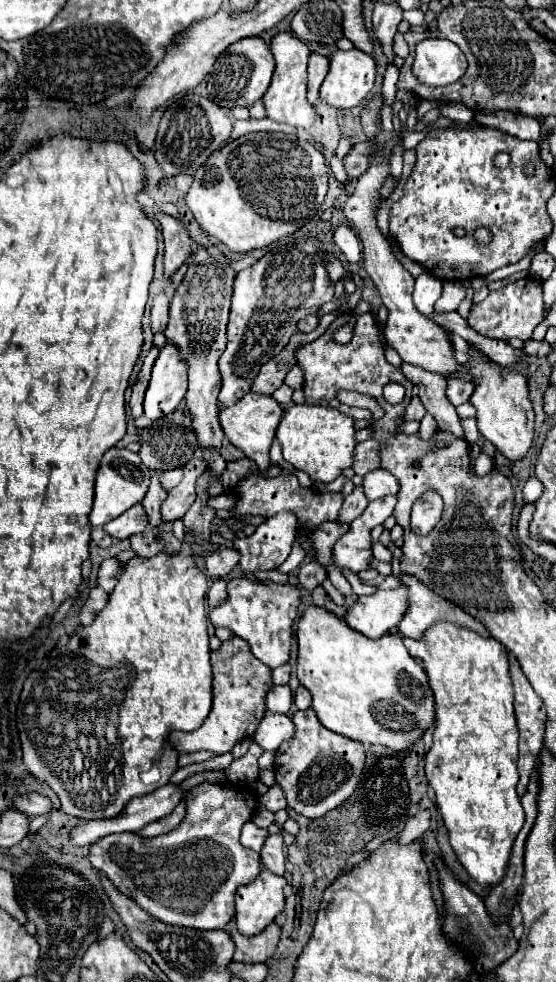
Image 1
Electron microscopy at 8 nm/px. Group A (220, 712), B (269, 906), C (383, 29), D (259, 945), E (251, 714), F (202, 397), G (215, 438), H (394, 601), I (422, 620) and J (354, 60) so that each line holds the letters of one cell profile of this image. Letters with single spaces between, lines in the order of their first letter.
A E
B
C
D
F G
H
I
J

